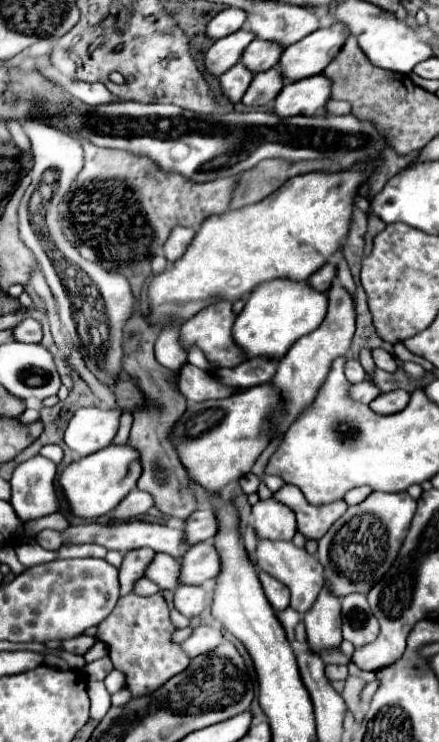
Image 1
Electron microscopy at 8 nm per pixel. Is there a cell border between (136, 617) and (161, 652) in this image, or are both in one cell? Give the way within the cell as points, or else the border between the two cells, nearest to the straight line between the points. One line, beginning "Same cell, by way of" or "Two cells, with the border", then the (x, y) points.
Same cell, by way of (145, 626)

